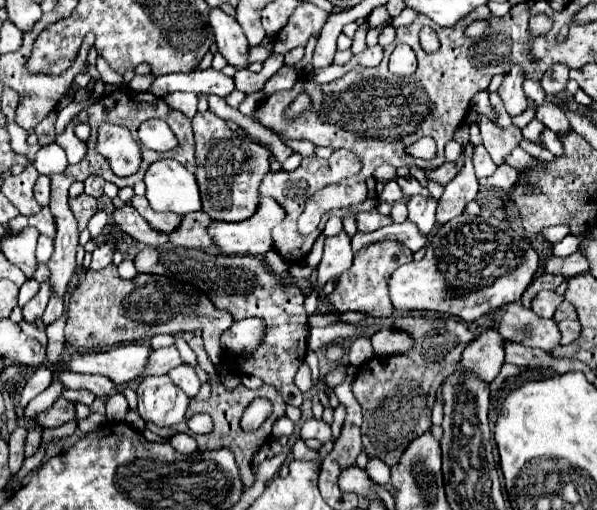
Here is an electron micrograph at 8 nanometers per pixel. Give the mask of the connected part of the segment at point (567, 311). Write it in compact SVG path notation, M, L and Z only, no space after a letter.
M569 302L561 304L561 308L557 308L557 312L555 312L555 316L553 316L553 320L555 320L555 322L561 322L561 320L565 320L565 318L569 318L569 320L577 320L575 306L573 306L573 304L569 304Z

